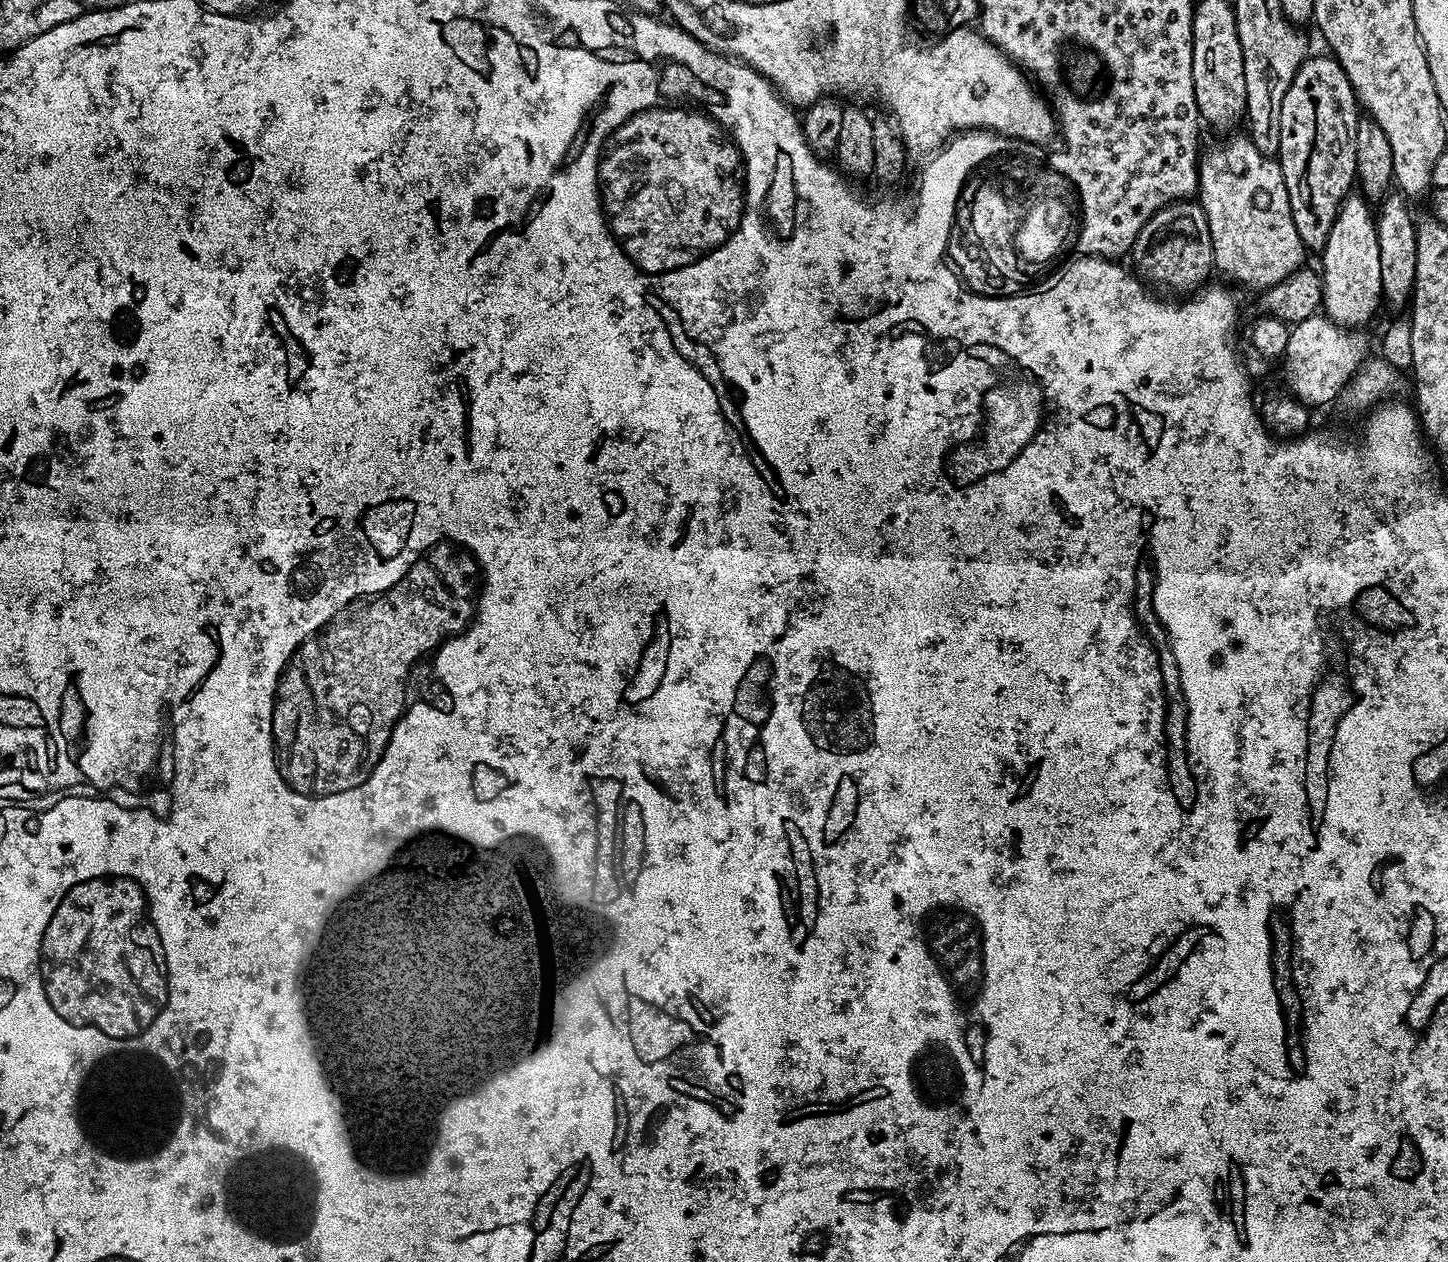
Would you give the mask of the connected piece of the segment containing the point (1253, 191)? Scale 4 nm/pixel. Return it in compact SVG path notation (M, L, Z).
M1247 134L1231 136L1224 138L1229 140L1214 145L1209 152L1207 149L1201 155L1198 165L1198 203L1204 207L1204 213L1210 222L1212 263L1215 271L1225 276L1225 281L1233 280L1228 281L1233 285L1245 284L1248 288L1267 290L1294 274L1294 270L1305 263L1306 249L1302 238L1298 238L1298 226L1294 226L1290 198L1286 194L1286 182L1282 178L1279 159L1263 156L1258 146L1254 146L1252 137Z

